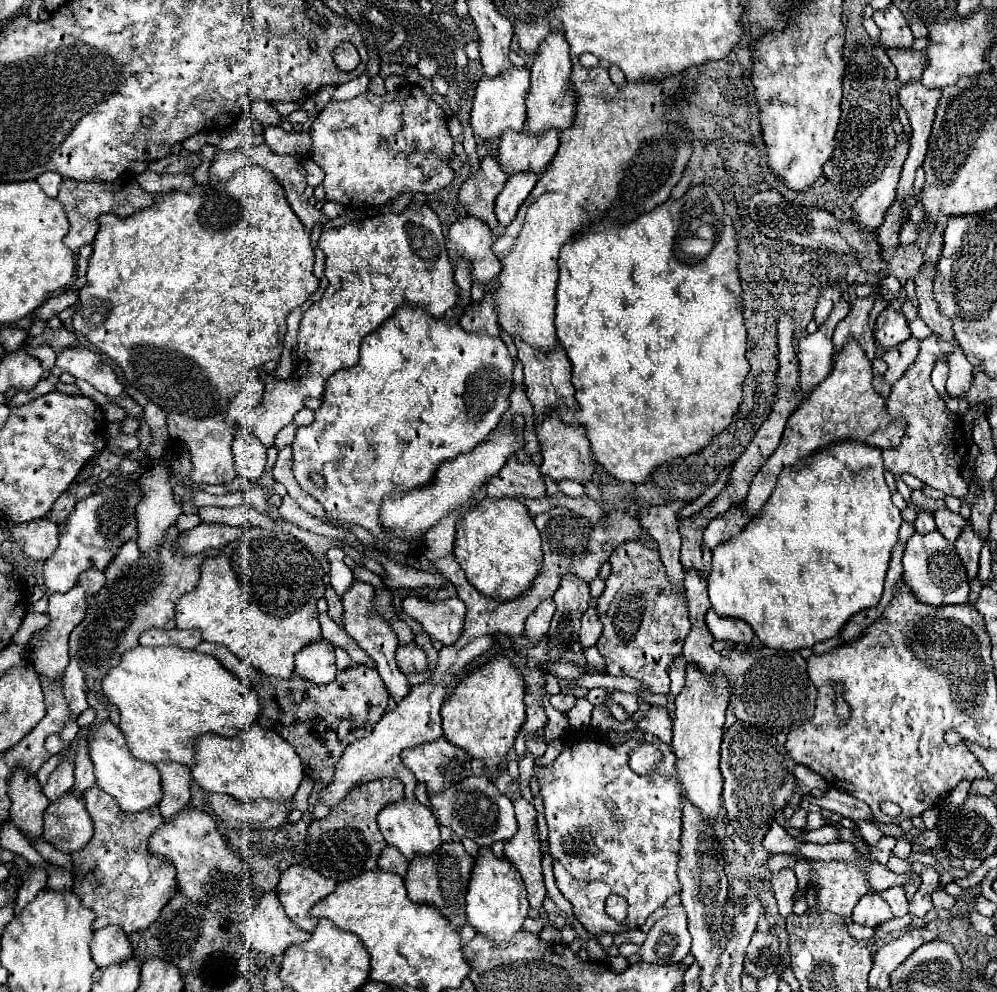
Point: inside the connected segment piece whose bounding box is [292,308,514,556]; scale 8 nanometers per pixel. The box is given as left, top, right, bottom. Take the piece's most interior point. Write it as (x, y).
(385, 425)

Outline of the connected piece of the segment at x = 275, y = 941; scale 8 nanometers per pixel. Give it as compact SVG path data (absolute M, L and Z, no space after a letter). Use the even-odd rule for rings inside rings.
M268 892L258 900L258 906L246 916L246 920L240 924L240 930L252 948L268 958L282 956L292 944L310 940L310 934L296 928L284 914L284 908L274 892Z

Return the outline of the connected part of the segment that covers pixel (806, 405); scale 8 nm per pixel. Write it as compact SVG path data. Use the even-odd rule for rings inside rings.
M846 342L840 356L834 362L832 372L826 376L824 382L812 390L812 394L796 408L796 412L790 416L786 430L782 434L782 442L778 450L770 456L770 460L758 470L754 476L748 496L744 498L744 512L750 518L756 518L770 498L778 474L788 468L796 466L798 460L818 452L820 448L826 448L828 444L834 442L844 442L844 440L858 440L862 444L874 446L874 448L894 448L900 444L900 438L904 434L904 422L892 422L884 414L884 398L872 388L872 364L868 362L864 350L856 342ZM824 436L824 440L822 440ZM818 444L818 446L814 446Z

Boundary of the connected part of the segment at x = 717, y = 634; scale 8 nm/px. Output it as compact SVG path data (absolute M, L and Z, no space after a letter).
M712 608L706 612L706 624L716 640L728 640L734 644L750 644L754 638L752 628L736 618L722 618Z

